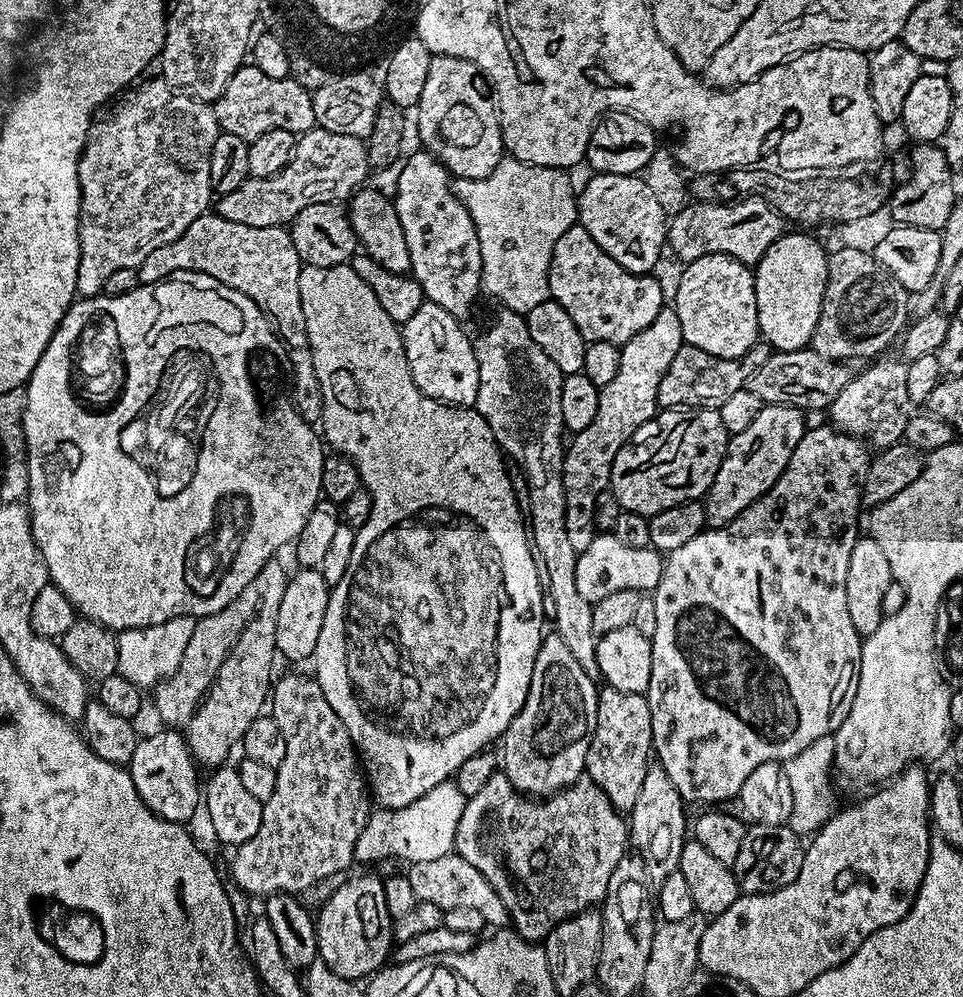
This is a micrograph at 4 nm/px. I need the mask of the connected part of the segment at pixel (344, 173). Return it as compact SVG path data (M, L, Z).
M319 126L308 132L299 133L296 149L288 165L278 174L270 178L249 178L238 186L238 190L230 190L230 194L219 197L214 204L215 215L226 218L230 222L242 222L242 226L266 226L279 228L291 225L292 220L306 210L306 206L314 206L318 202L334 204L347 201L369 179L367 143L350 134L334 134L334 130L326 130Z

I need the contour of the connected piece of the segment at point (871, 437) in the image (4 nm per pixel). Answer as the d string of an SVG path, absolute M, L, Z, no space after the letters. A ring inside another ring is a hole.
M875 359L867 365L865 372L857 371L842 389L842 394L834 398L830 409L831 423L845 432L867 442L873 449L889 448L901 443L908 417L913 415L914 402L906 390L907 363L903 359Z

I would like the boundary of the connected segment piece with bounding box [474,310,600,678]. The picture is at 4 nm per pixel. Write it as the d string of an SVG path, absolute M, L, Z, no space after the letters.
M500 310L496 316L496 321L489 326L488 332L484 332L479 337L475 337L476 357L478 358L478 398L474 405L476 411L482 414L482 418L486 418L486 422L490 426L490 430L494 434L496 443L501 449L524 471L524 476L528 479L528 508L526 504L526 520L530 525L530 544L534 549L535 555L538 557L539 563L542 565L542 576L546 581L546 596L550 601L550 616L556 619L555 635L562 638L562 642L566 642L566 646L570 646L570 654L574 654L574 658L578 658L578 666L582 666L582 670L586 670L586 674L596 678L600 676L598 670L598 662L596 661L596 641L597 636L594 634L594 625L592 621L592 605L586 602L586 598L582 598L582 594L578 594L578 585L574 578L574 570L576 569L577 553L574 546L570 546L570 541L566 538L566 490L564 489L564 454L566 451L566 429L562 422L562 382L564 381L564 373L558 370L558 366L554 366L554 362L550 362L550 358L546 358L546 353L542 350L542 346L538 346L538 342L534 342L534 338L530 338L530 330L528 329L528 321L521 313Z

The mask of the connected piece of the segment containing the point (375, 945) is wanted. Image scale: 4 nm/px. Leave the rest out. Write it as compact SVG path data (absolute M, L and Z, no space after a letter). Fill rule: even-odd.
M353 875L320 907L315 917L319 959L347 980L363 981L389 963L394 947L392 915L386 910L384 882L379 875Z

